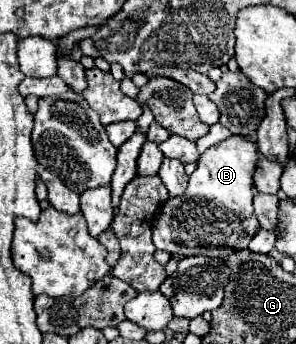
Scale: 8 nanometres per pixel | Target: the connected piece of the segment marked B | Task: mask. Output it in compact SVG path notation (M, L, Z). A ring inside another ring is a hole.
M231 137L213 147L209 147L197 161L197 169L189 177L189 185L183 195L171 197L159 209L155 227L153 227L153 243L157 249L163 249L171 255L187 257L187 255L201 255L205 247L229 247L229 249L245 249L259 229L259 223L253 215L253 171L259 159L257 145L247 141L245 137Z

